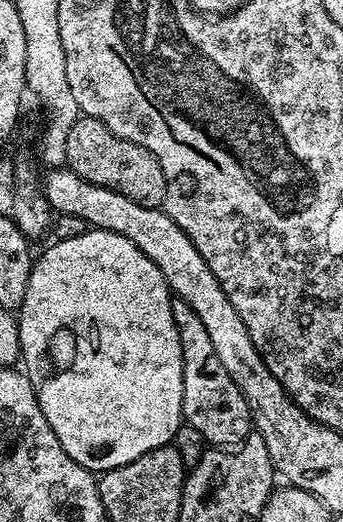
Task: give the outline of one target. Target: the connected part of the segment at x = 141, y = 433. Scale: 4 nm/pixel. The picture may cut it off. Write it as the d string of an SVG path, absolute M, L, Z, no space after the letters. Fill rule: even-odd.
M90 229L82 233L82 237L70 237L69 239L56 239L53 247L48 247L44 252L35 256L30 273L30 281L26 285L26 297L18 308L20 321L20 359L23 370L32 382L34 393L38 397L38 405L42 413L46 413L46 421L50 421L50 429L54 429L54 437L62 445L62 449L78 465L82 465L93 473L103 473L111 468L118 468L150 453L159 447L167 447L173 442L176 430L182 424L182 345L178 341L178 329L174 325L174 313L172 312L173 294L168 290L166 281L134 245L126 237L109 231Z

